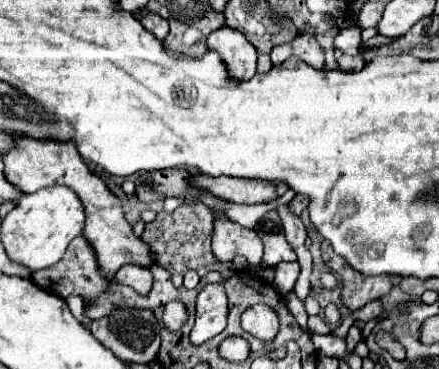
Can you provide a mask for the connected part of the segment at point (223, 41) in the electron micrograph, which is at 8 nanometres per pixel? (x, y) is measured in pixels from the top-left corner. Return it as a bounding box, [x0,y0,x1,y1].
[208,25,258,79]

